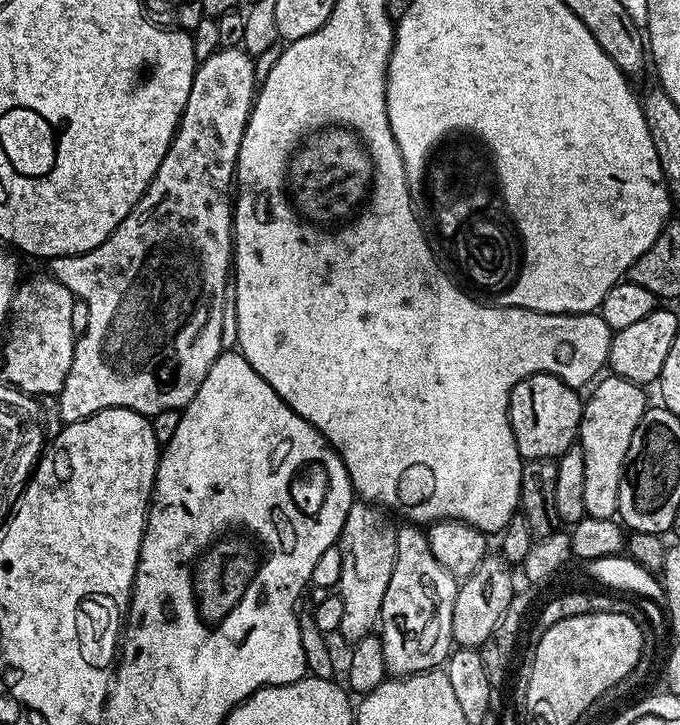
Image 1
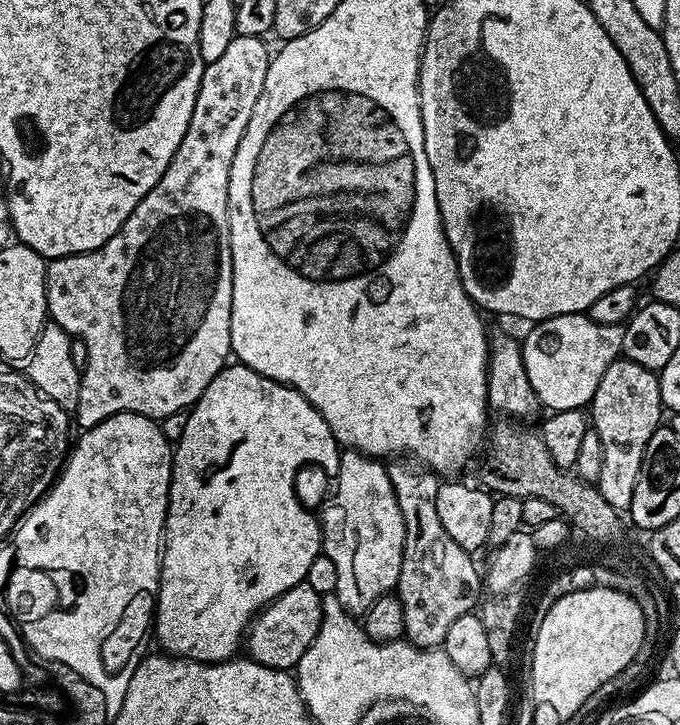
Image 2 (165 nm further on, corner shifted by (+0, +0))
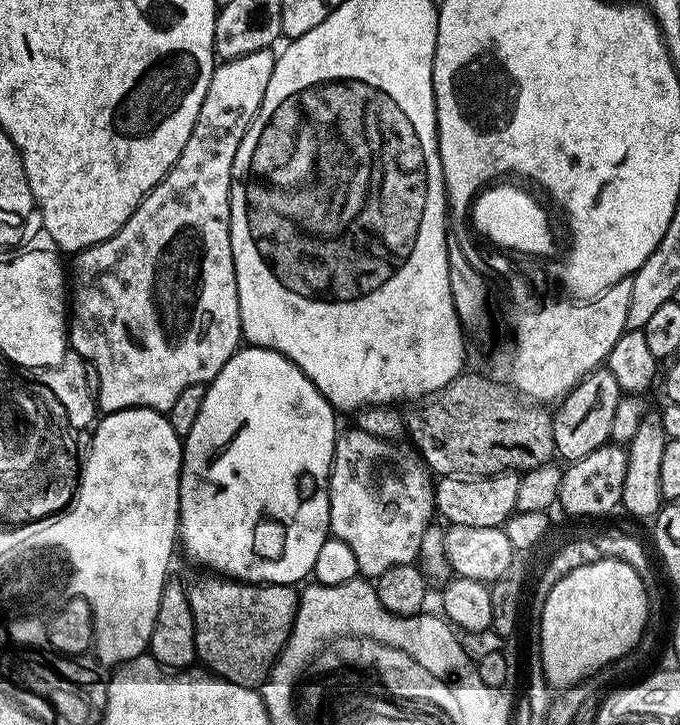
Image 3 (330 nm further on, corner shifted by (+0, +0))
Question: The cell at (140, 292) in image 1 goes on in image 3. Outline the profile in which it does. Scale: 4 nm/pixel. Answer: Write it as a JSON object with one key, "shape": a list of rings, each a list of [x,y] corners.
{"shape":[[[272,48],[254,50],[254,54],[246,54],[242,58],[225,60],[217,63],[210,86],[206,90],[206,98],[202,98],[202,110],[198,110],[198,118],[194,122],[194,130],[190,130],[190,138],[186,146],[182,146],[182,154],[178,154],[178,162],[146,194],[146,198],[130,214],[130,218],[106,242],[98,242],[94,246],[84,248],[75,253],[70,260],[70,315],[68,318],[68,342],[71,351],[76,352],[94,370],[98,370],[98,386],[94,389],[96,402],[101,413],[107,414],[126,410],[127,408],[153,408],[155,412],[167,414],[170,406],[178,399],[178,394],[191,384],[207,385],[226,366],[226,362],[238,351],[242,344],[240,331],[240,303],[238,302],[238,282],[234,270],[234,254],[230,246],[230,182],[232,181],[232,163],[234,154],[252,124],[252,119],[261,111],[268,95],[270,74],[278,71],[278,56]]]}

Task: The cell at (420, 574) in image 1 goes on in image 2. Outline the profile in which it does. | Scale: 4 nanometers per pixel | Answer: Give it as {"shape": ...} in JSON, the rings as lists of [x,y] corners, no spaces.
{"shape":[[[396,458],[391,463],[387,465],[388,477],[396,491],[404,523],[402,570],[395,587],[406,613],[404,635],[408,643],[419,648],[440,648],[454,618],[467,616],[477,607],[481,599],[482,572],[476,569],[472,561],[475,559],[469,552],[446,534],[438,518],[434,498],[442,483],[441,477],[411,458]]]}

